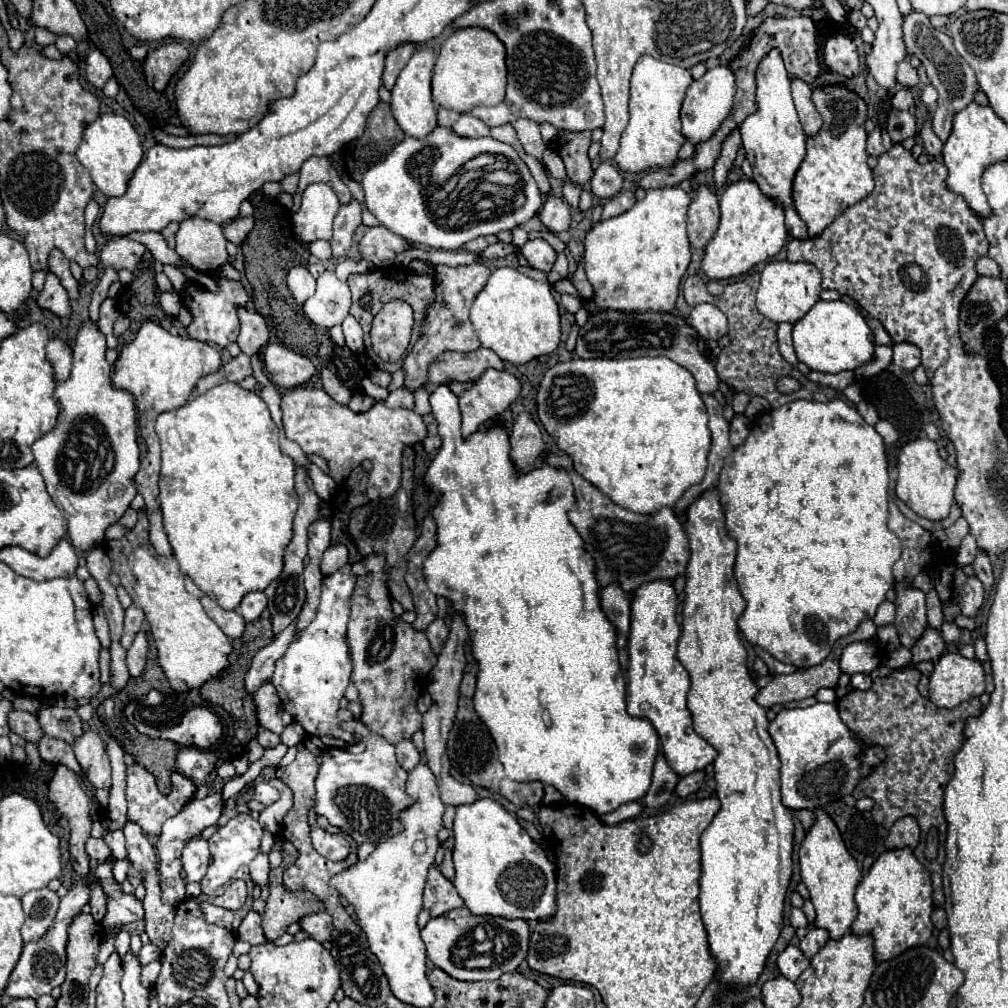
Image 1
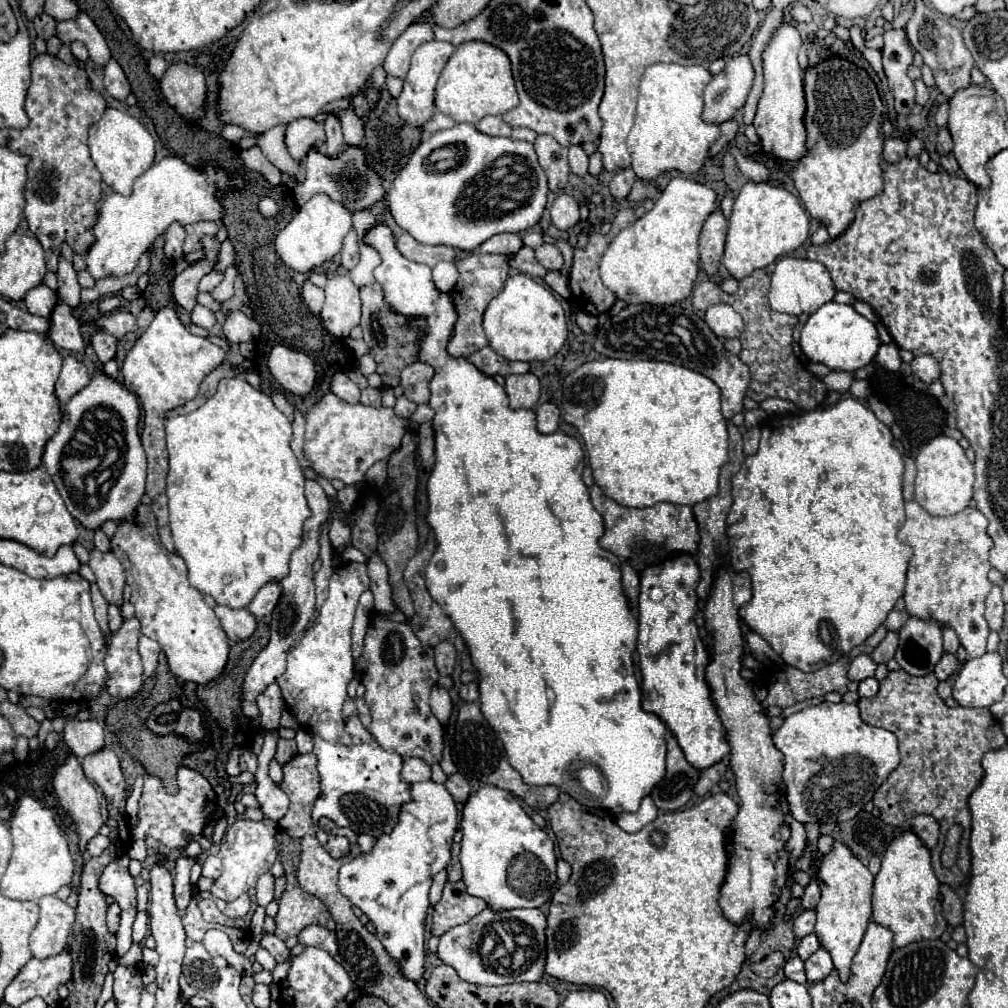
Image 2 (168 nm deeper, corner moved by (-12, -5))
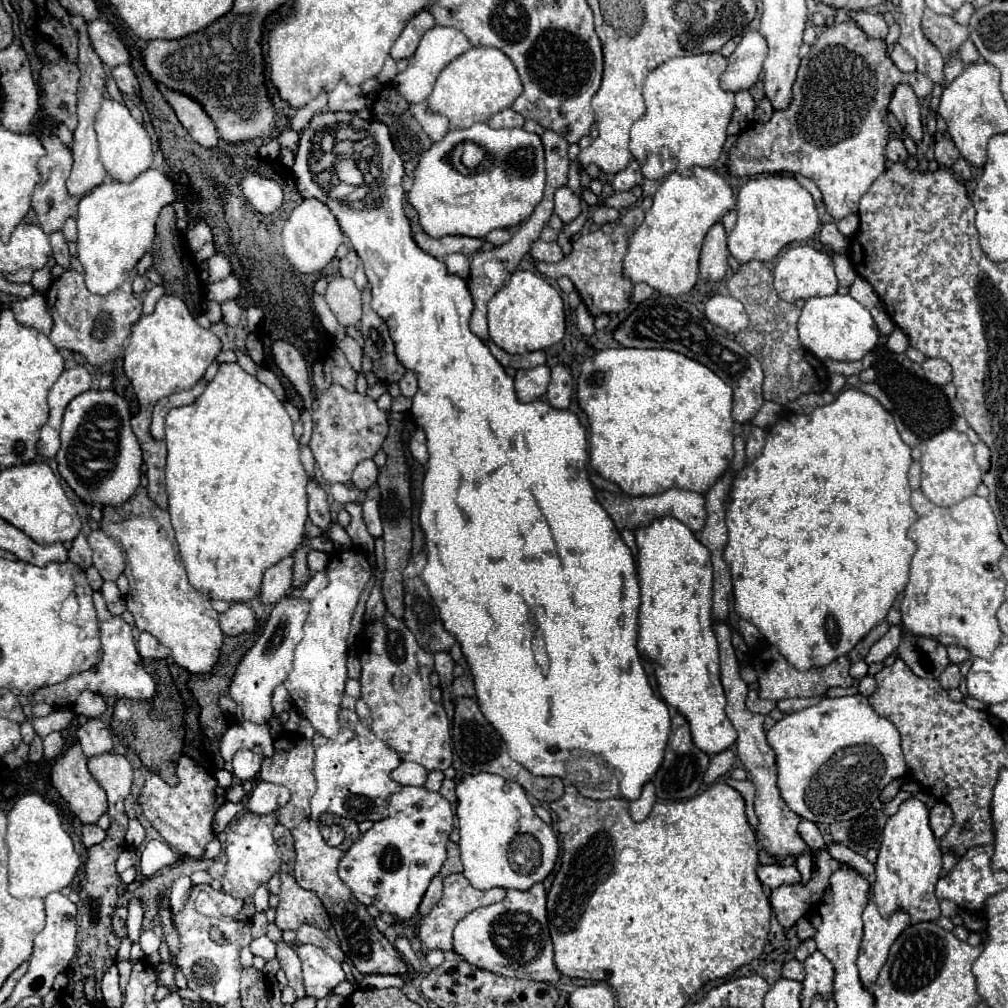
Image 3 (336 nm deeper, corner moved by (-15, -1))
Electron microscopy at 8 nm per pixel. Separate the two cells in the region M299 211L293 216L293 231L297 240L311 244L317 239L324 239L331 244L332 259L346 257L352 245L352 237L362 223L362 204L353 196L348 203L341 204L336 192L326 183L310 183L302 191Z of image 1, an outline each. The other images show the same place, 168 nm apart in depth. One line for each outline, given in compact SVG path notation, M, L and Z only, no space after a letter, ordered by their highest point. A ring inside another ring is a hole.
M322 182L310 183L301 196L299 211L292 215L295 238L308 244L317 239L331 241L333 221L341 206L339 196Z
M353 196L348 203L341 204L333 221L333 236L329 243L332 259L346 257L352 245L352 237L362 223L362 204Z

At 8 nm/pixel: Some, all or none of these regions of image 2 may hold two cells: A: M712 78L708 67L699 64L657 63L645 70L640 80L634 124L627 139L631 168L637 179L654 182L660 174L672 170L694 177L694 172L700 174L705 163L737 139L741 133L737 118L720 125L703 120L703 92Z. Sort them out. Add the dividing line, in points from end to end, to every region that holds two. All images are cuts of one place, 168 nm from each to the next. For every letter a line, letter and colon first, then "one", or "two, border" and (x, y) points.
A: two, border (720, 125), (720, 135), (708, 150), (712, 157)

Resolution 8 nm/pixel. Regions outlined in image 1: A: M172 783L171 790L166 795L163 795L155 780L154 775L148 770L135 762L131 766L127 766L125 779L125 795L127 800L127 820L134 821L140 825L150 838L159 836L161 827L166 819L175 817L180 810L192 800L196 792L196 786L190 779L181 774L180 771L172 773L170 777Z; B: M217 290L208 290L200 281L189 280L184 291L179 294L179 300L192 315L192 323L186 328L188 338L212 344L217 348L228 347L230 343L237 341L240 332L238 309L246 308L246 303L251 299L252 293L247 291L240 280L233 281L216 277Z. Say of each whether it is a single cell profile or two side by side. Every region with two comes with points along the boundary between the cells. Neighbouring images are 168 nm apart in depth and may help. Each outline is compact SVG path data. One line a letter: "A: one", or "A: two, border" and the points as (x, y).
A: one
B: one

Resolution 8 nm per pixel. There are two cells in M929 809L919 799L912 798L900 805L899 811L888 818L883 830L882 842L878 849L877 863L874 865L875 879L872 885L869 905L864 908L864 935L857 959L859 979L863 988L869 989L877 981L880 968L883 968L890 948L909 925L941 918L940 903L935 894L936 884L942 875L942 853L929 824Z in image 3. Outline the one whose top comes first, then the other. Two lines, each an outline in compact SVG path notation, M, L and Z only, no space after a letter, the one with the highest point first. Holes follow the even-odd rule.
M911 797L885 824L870 895L883 918L899 911L908 914L910 925L924 921L937 923L941 918L935 887L942 875L942 853L930 828L929 811L923 802Z
M872 900L863 911L864 935L860 944L857 959L859 979L863 988L869 989L877 981L880 968L883 968L890 948L910 925L910 919L905 912L894 912L889 918L883 918L877 905Z

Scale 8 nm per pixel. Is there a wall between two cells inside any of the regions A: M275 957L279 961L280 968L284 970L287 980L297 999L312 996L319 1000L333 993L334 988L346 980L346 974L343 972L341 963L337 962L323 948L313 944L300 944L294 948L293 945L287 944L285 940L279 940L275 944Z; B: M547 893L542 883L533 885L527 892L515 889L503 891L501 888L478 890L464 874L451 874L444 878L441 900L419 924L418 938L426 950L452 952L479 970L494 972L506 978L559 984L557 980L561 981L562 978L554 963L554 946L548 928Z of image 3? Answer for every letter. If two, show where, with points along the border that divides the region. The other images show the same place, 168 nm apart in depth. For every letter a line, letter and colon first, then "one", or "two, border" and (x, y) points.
A: two, border (296, 947), (295, 951), (301, 963), (302, 983), (306, 995)
B: two, border (506, 891), (500, 900), (473, 909), (454, 926), (451, 935), (452, 951)

